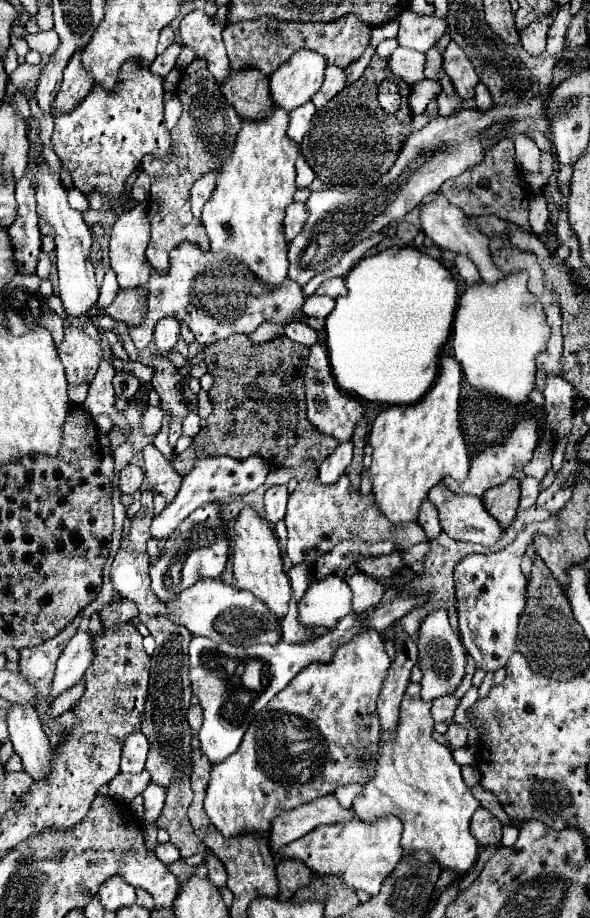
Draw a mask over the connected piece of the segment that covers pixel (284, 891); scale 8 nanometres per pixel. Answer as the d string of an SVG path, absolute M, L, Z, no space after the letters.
M281 858L277 860L275 874L279 880L279 900L289 900L297 888L309 884L311 870L301 862L293 858Z

